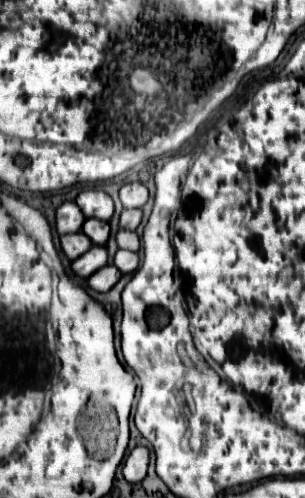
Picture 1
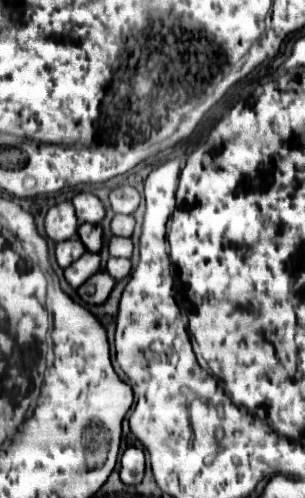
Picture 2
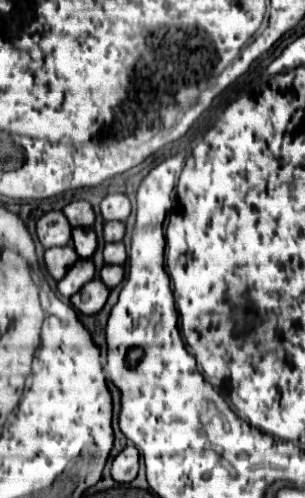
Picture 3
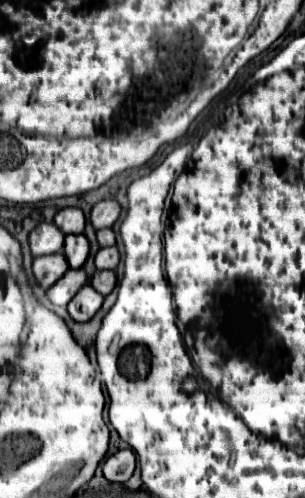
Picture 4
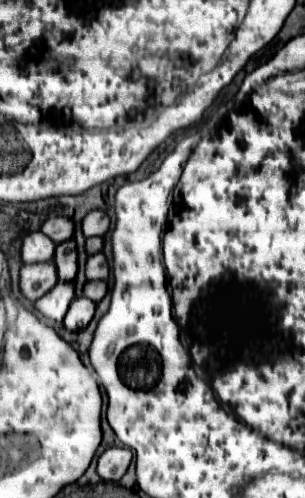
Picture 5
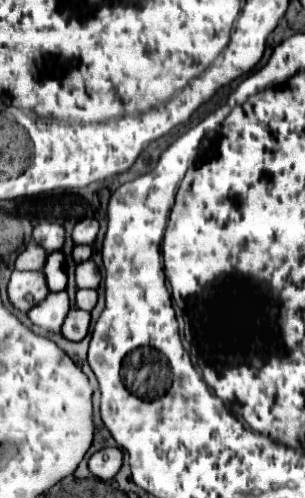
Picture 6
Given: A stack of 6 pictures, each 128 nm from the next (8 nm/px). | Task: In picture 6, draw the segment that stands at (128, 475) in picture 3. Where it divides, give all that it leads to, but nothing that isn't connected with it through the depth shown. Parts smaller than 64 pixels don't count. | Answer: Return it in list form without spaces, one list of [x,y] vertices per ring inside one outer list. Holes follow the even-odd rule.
[[[104,448],[90,458],[88,466],[90,472],[100,480],[110,480],[120,472],[122,462],[124,462],[124,452],[120,448]]]

